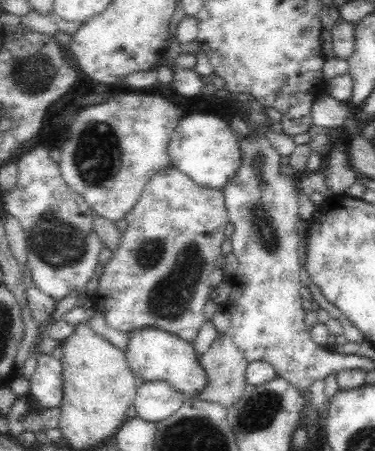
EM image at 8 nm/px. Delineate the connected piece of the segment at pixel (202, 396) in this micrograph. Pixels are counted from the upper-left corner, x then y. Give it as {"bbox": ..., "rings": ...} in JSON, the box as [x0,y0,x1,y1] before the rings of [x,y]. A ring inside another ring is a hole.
{"bbox":[194,334,248,405],"rings":[[[219,334],[212,347],[199,356],[199,362],[206,370],[206,385],[194,399],[232,405],[245,388],[248,363],[231,335]]]}

